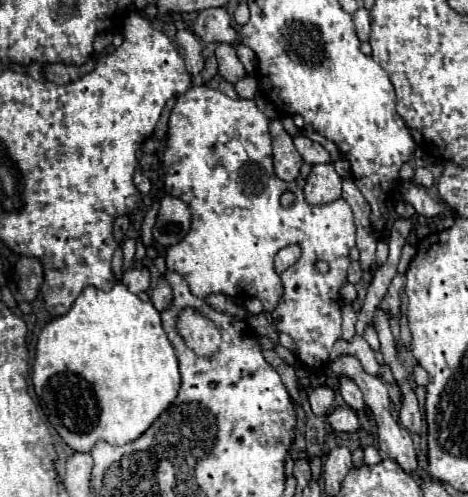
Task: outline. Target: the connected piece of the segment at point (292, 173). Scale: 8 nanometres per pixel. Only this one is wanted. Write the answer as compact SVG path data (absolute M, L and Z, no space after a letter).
M271 120L269 124L269 132L273 138L273 164L275 164L275 174L285 180L291 182L299 176L303 158L297 152L293 138L285 132L281 120Z

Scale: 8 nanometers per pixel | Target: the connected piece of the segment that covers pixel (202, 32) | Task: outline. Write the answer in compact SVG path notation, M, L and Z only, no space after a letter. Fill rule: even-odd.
M207 8L199 12L193 22L193 32L203 42L239 44L239 32L231 26L231 18L225 8Z

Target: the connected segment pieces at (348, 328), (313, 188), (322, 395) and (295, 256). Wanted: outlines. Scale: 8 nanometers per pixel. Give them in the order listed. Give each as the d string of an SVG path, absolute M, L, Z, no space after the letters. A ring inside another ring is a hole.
M343 304L341 312L343 312L343 334L341 334L341 338L349 342L349 340L355 336L355 320L357 320L357 310L353 308L353 304Z
M333 164L313 166L305 184L305 200L313 206L327 204L341 198L341 178L337 176Z
M317 386L313 390L313 394L309 396L309 404L311 404L311 410L315 416L325 416L333 404L333 390L327 388L327 386Z
M289 244L283 250L279 250L279 254L275 256L275 270L281 274L285 272L291 264L295 264L301 256L301 248L297 244Z

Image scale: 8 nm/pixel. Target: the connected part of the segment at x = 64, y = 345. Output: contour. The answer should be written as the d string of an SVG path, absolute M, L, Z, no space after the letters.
M121 282L109 292L93 286L85 288L67 314L57 316L41 330L31 380L51 426L77 452L91 452L99 440L117 446L133 442L175 400L181 384L177 358L161 328L159 312L151 302L143 302L131 294Z

